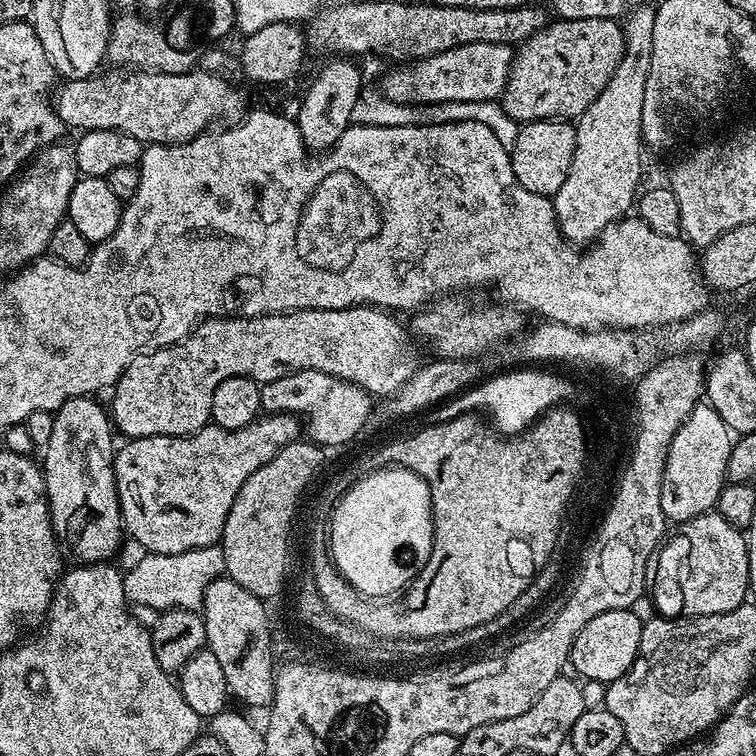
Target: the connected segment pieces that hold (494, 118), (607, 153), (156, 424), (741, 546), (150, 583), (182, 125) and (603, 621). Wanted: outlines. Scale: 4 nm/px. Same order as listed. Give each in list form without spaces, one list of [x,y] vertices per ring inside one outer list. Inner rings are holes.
[[[368,86],[361,89],[358,101],[354,102],[351,120],[352,124],[364,126],[422,126],[453,124],[456,121],[482,122],[484,126],[489,126],[490,130],[494,131],[495,137],[508,151],[511,151],[514,142],[517,141],[520,129],[519,123],[506,115],[499,101],[400,104],[386,99],[377,87],[374,89]]]
[[[650,3],[640,4],[631,9],[623,17],[624,29],[624,57],[618,62],[618,70],[606,82],[606,90],[590,102],[590,106],[575,121],[576,145],[574,158],[570,162],[570,170],[566,174],[566,182],[556,192],[556,221],[560,227],[560,234],[573,246],[588,246],[600,236],[616,220],[629,215],[628,207],[633,207],[638,196],[640,171],[644,168],[644,151],[646,145],[642,134],[642,106],[646,98],[646,78],[650,74],[650,58],[654,50],[654,18],[656,9]]]
[[[353,306],[350,308],[339,308],[338,310],[314,310],[313,308],[301,308],[298,312],[274,312],[266,316],[217,316],[202,321],[197,324],[196,329],[186,338],[182,338],[176,344],[169,348],[153,348],[146,352],[141,352],[139,356],[134,357],[129,364],[124,367],[124,372],[120,379],[116,381],[111,389],[112,408],[110,404],[110,420],[114,425],[115,431],[124,435],[124,438],[135,438],[137,436],[193,436],[198,430],[209,427],[212,419],[212,403],[214,402],[214,390],[218,390],[218,382],[226,382],[226,378],[235,376],[245,376],[256,381],[263,386],[274,382],[278,378],[288,376],[291,372],[301,372],[302,370],[318,370],[322,374],[337,376],[340,380],[350,380],[357,384],[359,388],[368,391],[369,396],[373,398],[395,397],[396,391],[407,382],[416,372],[418,361],[416,361],[416,352],[408,345],[410,341],[410,332],[407,327],[404,328],[395,320],[397,317],[391,311],[375,306]]]
[[[713,510],[704,512],[698,518],[690,518],[679,525],[676,536],[669,535],[661,543],[655,557],[654,567],[650,572],[650,596],[652,592],[652,604],[656,607],[655,611],[661,616],[705,616],[706,614],[726,614],[734,610],[738,605],[745,603],[749,599],[750,589],[748,587],[748,538],[741,529],[734,527],[726,518],[720,515],[719,511]]]
[[[218,546],[172,555],[145,553],[141,557],[134,568],[125,571],[124,596],[131,605],[150,606],[159,612],[172,608],[199,611],[203,607],[206,587],[225,573],[224,552]]]
[[[108,71],[112,72],[105,76],[96,74],[86,80],[64,80],[55,89],[55,114],[69,129],[118,130],[130,134],[130,138],[144,146],[181,144],[211,129],[215,120],[232,122],[245,111],[243,94],[230,81],[223,80],[223,75],[214,72]]]
[[[632,608],[606,610],[606,614],[598,614],[598,618],[590,618],[590,622],[582,626],[572,643],[570,657],[570,668],[577,672],[577,677],[585,681],[597,680],[607,686],[630,670],[636,660],[644,629],[641,617],[636,617],[634,613]]]

